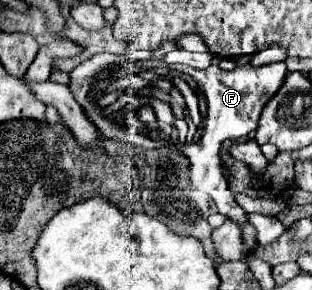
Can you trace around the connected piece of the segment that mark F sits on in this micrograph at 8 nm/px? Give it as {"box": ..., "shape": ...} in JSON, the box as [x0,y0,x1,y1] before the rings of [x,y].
{"box":[183,63,287,247],"shape":[[[267,63],[261,67],[255,65],[237,65],[231,71],[223,71],[221,67],[211,67],[211,107],[207,109],[207,117],[203,119],[203,135],[201,141],[191,145],[191,149],[185,149],[183,155],[189,159],[189,181],[197,191],[203,191],[213,197],[219,213],[223,213],[229,219],[241,221],[245,227],[245,241],[247,247],[255,247],[255,229],[245,219],[245,211],[235,201],[233,193],[227,187],[227,177],[221,169],[221,147],[225,141],[237,141],[239,137],[245,137],[257,127],[259,113],[265,107],[265,103],[275,95],[279,85],[283,83],[283,77],[287,75],[285,63]]]}

